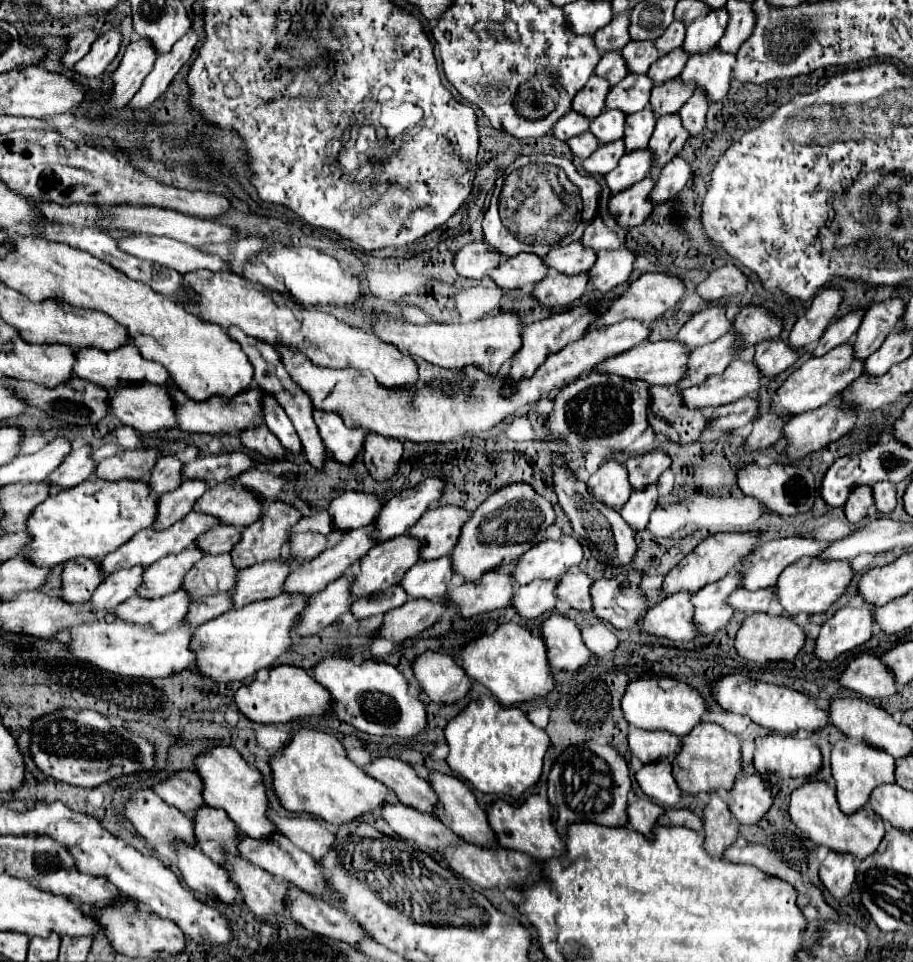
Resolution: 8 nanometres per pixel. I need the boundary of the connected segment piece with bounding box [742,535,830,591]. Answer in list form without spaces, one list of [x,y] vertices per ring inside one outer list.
[[[794,535],[770,543],[760,543],[754,553],[744,559],[744,563],[752,563],[752,567],[744,573],[742,587],[756,591],[764,587],[776,585],[780,573],[796,563],[804,555],[820,555],[830,543],[828,541],[816,541],[812,537],[804,535]]]

